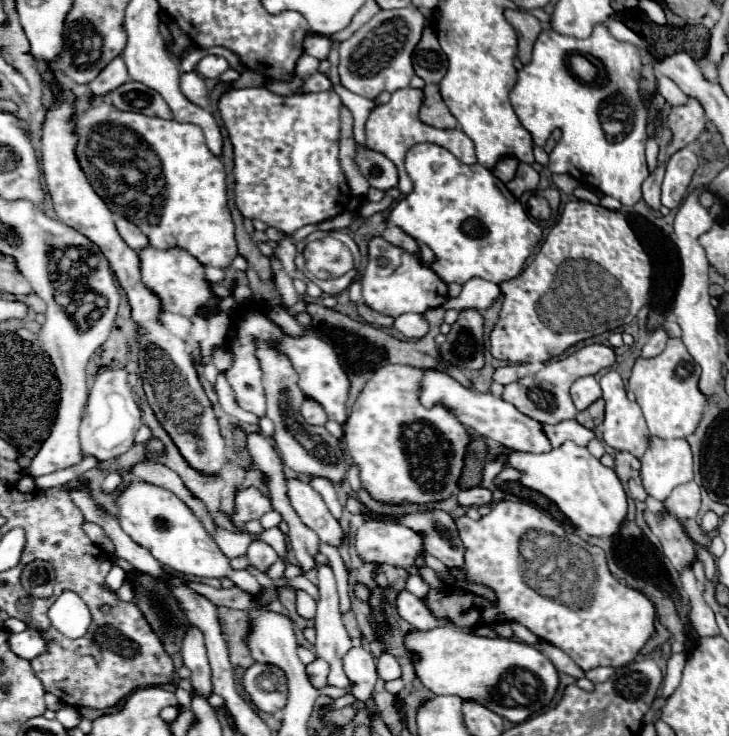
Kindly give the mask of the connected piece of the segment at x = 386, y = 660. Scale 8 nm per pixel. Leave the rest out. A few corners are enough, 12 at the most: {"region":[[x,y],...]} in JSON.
{"region":[[389,653],[377,659],[377,673],[383,681],[399,679],[401,667]]}

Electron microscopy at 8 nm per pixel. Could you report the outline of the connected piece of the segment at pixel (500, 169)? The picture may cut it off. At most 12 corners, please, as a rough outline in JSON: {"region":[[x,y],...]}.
{"region":[[505,157],[493,167],[499,181],[509,183],[517,171],[517,159]]}

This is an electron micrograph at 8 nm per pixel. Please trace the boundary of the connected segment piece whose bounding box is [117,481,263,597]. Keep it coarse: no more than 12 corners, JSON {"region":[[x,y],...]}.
{"region":[[135,481],[119,495],[123,531],[181,575],[263,587],[235,571],[171,491]]}

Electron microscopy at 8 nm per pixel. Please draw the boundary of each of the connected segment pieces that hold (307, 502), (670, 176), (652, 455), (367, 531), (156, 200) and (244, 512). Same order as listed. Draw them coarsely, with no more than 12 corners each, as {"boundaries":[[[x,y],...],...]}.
{"boundaries":[[[287,481],[291,507],[321,541],[339,547],[343,529],[321,495]],[[691,147],[675,151],[665,167],[661,203],[677,209],[697,169]],[[657,439],[641,463],[643,487],[659,501],[693,479],[685,439]],[[401,525],[355,529],[361,561],[411,567],[421,537]],[[101,101],[75,155],[151,247],[237,257],[221,159],[197,125]],[[255,487],[235,497],[233,521],[239,529],[271,511],[271,501]]]}

